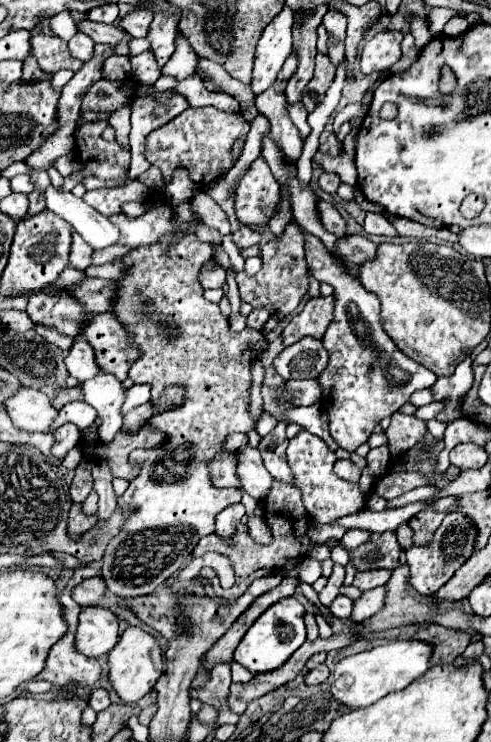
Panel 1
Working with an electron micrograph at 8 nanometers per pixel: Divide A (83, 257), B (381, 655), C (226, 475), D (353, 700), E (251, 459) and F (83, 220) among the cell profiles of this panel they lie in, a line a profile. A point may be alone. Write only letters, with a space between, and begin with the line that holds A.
A
B D
C
E
F

